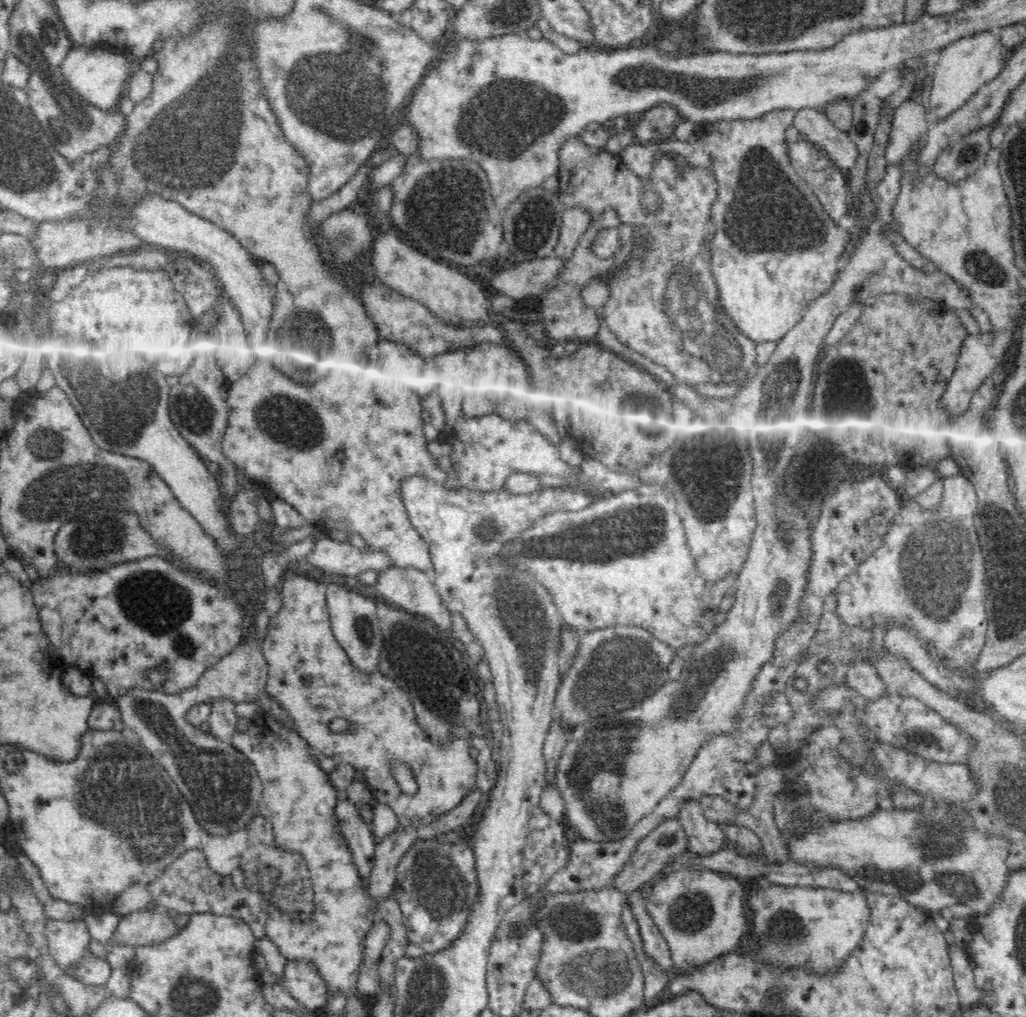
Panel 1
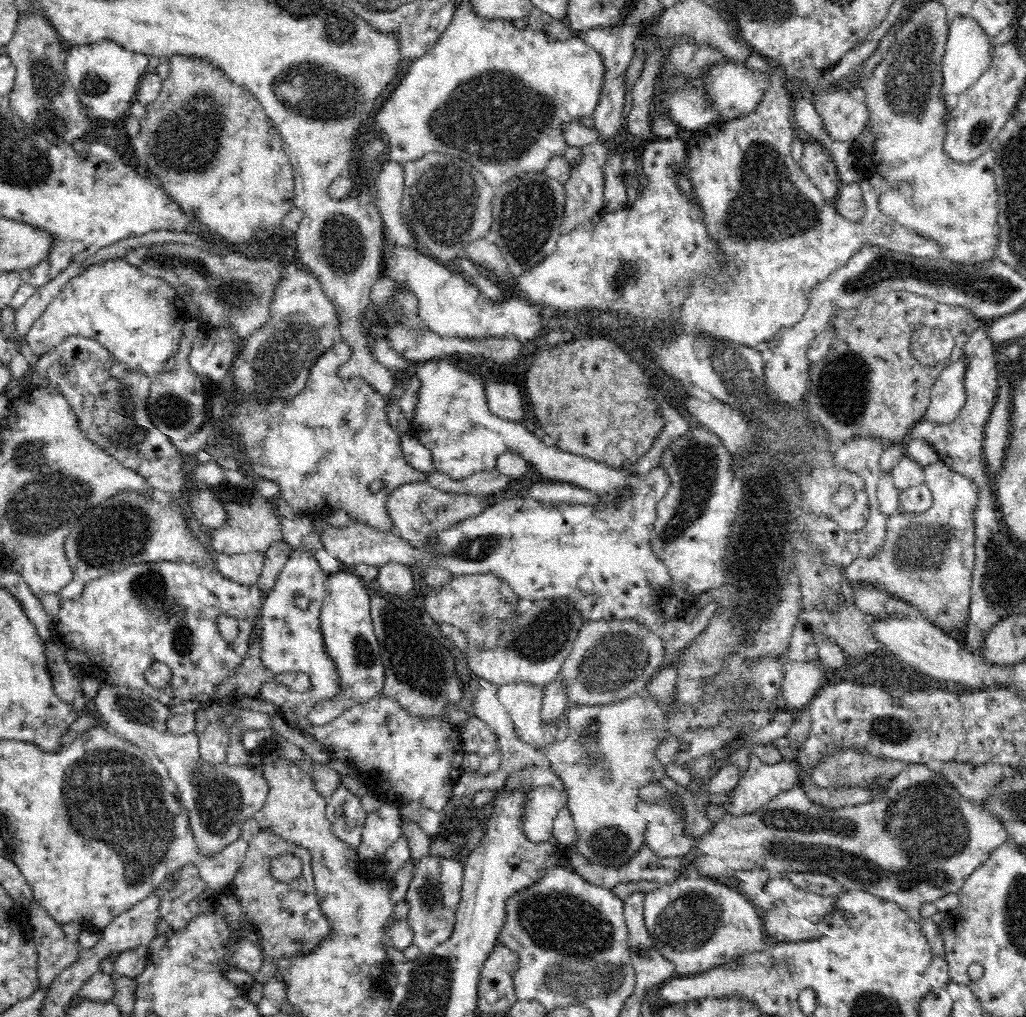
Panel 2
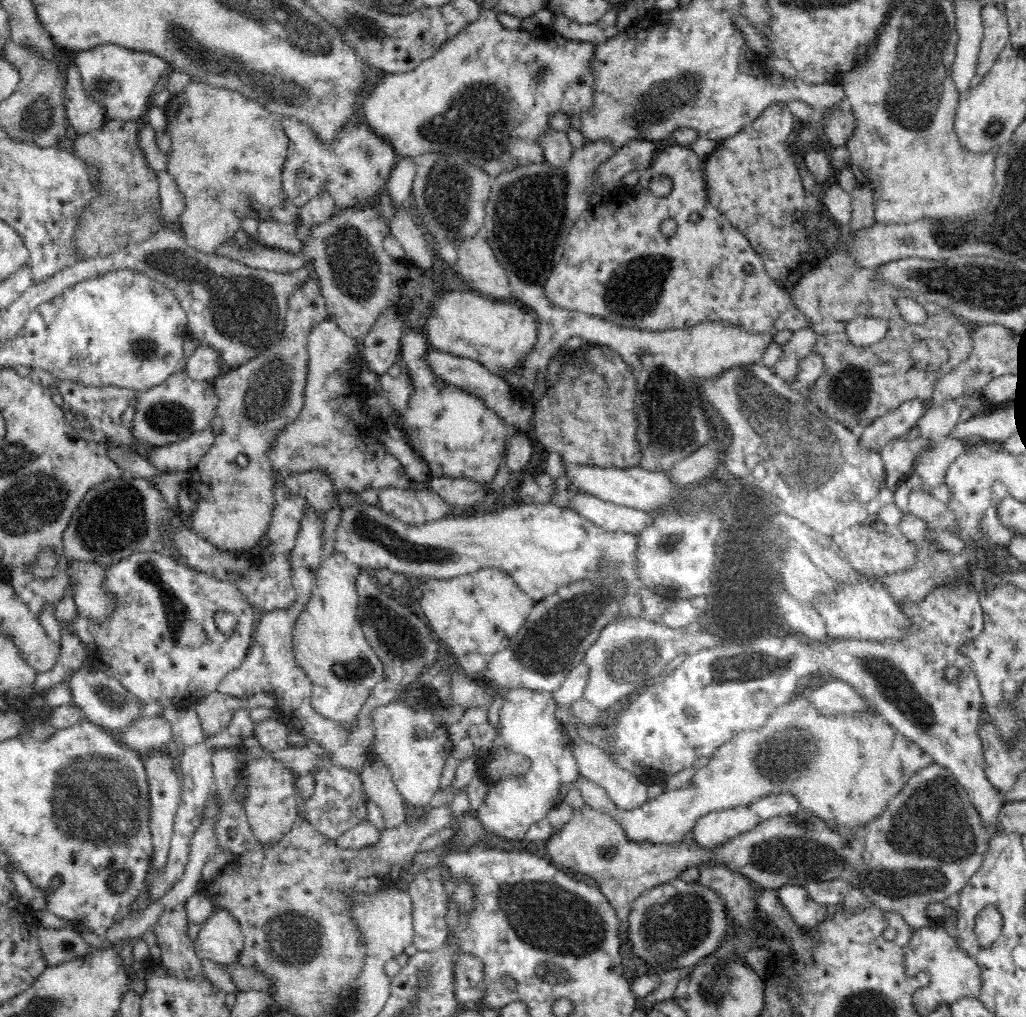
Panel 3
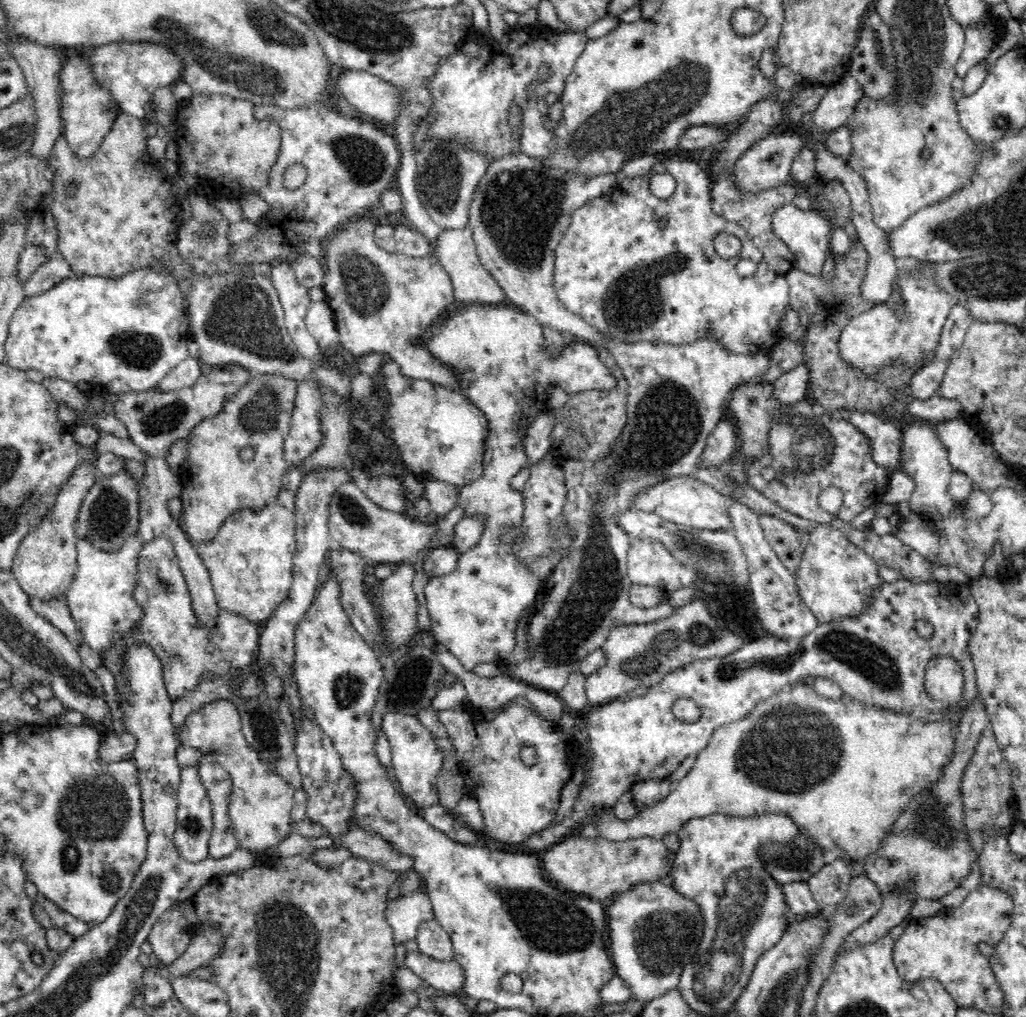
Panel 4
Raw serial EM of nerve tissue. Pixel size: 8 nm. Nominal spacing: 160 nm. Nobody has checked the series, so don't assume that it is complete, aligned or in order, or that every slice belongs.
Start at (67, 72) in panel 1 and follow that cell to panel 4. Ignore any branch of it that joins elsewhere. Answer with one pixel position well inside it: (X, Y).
(130, 71)

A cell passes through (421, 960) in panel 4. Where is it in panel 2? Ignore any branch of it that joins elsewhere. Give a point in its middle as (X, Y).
(496, 991)

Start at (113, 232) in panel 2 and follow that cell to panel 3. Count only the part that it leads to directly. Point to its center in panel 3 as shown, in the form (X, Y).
(38, 191)

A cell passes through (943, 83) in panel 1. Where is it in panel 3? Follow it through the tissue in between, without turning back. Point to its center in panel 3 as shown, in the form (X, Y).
(968, 10)

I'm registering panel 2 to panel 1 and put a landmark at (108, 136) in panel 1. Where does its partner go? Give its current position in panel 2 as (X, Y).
(107, 132)

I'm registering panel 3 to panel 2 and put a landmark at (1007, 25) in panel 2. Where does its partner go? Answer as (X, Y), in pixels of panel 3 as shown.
(1014, 30)

